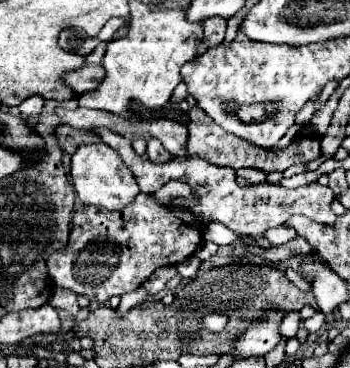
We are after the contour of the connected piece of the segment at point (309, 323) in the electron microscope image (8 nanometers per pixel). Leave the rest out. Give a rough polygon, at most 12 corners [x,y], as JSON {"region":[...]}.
{"region":[[317,311],[313,317],[299,323],[309,333],[325,325],[325,315]]}

